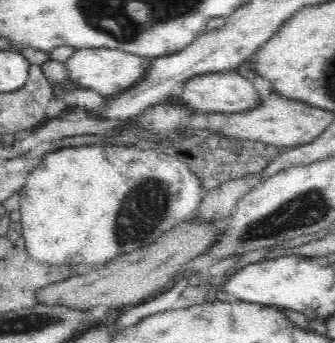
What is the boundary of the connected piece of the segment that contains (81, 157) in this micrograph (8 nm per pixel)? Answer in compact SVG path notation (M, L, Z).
M88 145L76 146L75 148L63 148L42 156L41 164L28 174L24 186L18 192L20 197L21 227L23 230L23 239L26 244L28 255L32 256L40 264L82 264L85 268L96 267L110 262L112 258L126 255L139 250L144 246L150 245L150 242L156 242L162 233L171 231L172 228L180 223L192 219L194 212L198 210L205 189L202 187L200 178L193 174L185 162L176 157L162 152L158 148L145 146L110 146L110 145Z

